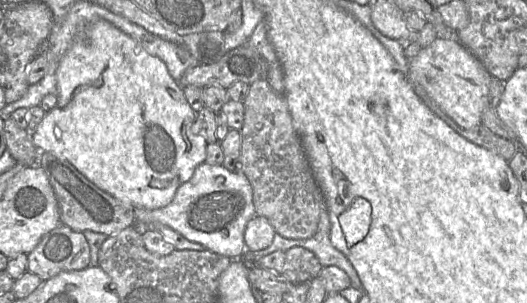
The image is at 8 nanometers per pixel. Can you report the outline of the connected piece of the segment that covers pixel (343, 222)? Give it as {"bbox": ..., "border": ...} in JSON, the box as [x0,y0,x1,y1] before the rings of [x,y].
{"bbox":[339,197,371,247],"border":[[[359,197],[339,216],[339,222],[349,247],[362,241],[368,234],[371,213],[369,201]]]}

